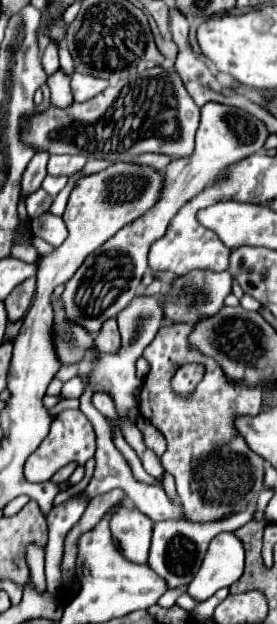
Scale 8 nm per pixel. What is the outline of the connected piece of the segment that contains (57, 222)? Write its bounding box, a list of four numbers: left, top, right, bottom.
[32,212,68,246]

